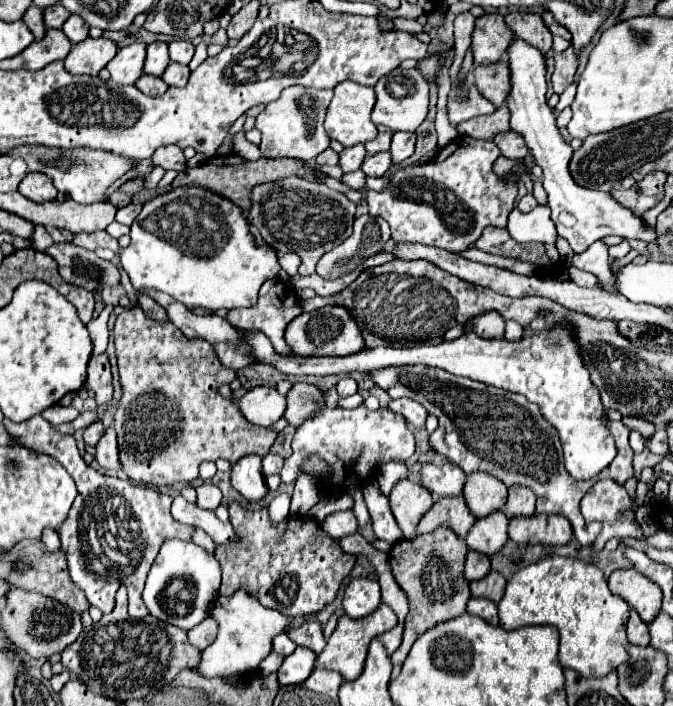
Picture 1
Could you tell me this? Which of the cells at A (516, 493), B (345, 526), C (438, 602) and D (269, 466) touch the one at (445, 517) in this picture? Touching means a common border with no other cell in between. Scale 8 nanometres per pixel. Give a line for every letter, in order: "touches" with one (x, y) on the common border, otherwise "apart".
A: apart
B: apart
C: touches (445, 529)
D: apart

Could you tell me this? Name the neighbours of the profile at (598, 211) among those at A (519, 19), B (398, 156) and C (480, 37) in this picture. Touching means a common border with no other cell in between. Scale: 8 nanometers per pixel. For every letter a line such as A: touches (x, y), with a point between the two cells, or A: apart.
A: touches (531, 45)
B: apart
C: touches (508, 47)

